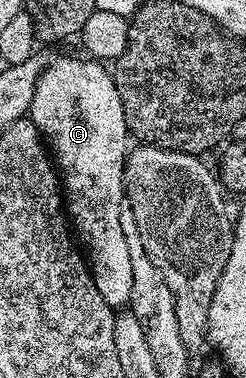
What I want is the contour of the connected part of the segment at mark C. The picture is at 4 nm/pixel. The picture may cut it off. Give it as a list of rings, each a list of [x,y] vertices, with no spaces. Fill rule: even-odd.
[[[82,57],[83,59],[57,59],[52,58],[50,63],[40,73],[38,81],[36,81],[36,91],[33,93],[33,99],[30,107],[29,117],[35,122],[35,128],[39,130],[43,136],[46,146],[49,148],[50,154],[53,156],[54,162],[57,164],[58,170],[61,172],[62,186],[65,188],[65,211],[69,216],[70,226],[73,228],[74,234],[77,236],[78,242],[81,244],[82,250],[85,252],[85,258],[91,269],[91,276],[97,285],[97,293],[101,293],[101,297],[113,309],[123,309],[131,302],[131,289],[133,285],[134,265],[131,260],[133,248],[127,237],[127,229],[123,226],[124,214],[121,211],[121,205],[125,201],[124,188],[124,160],[129,152],[129,132],[125,125],[125,113],[121,109],[121,97],[117,93],[117,85],[113,78],[112,72],[107,71],[102,62],[96,61],[90,57]]]

